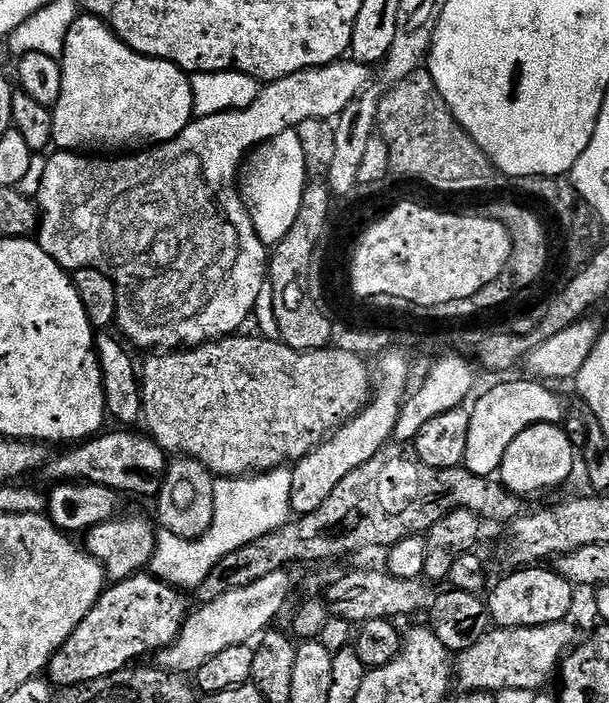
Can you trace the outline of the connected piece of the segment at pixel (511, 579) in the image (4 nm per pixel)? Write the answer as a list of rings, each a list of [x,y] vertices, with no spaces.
[[[529,566],[509,571],[505,580],[491,585],[486,596],[486,612],[497,628],[533,628],[543,624],[558,624],[569,619],[574,586],[564,576],[548,566]]]

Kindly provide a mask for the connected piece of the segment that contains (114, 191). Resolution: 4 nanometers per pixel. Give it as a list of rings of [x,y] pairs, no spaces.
[[[341,58],[334,64],[328,64],[325,68],[311,68],[298,74],[290,74],[281,80],[273,80],[267,86],[259,89],[259,96],[250,105],[242,109],[234,109],[229,112],[216,113],[213,116],[193,119],[191,124],[182,130],[170,142],[155,145],[147,150],[137,151],[135,154],[120,154],[115,158],[97,158],[92,154],[69,152],[67,150],[53,151],[53,156],[44,164],[44,173],[40,176],[40,189],[34,193],[34,199],[40,210],[40,226],[38,229],[38,243],[54,262],[58,262],[65,270],[78,268],[93,268],[102,274],[106,274],[116,283],[116,318],[115,327],[124,331],[123,339],[129,344],[137,344],[140,348],[152,348],[148,350],[184,350],[189,346],[199,346],[209,342],[215,342],[225,336],[239,333],[240,328],[248,320],[248,315],[256,308],[260,295],[266,292],[266,265],[269,263],[269,249],[260,240],[260,235],[254,230],[252,219],[244,203],[240,200],[238,187],[238,173],[245,163],[247,154],[251,148],[259,149],[268,139],[282,134],[287,128],[296,129],[300,123],[307,119],[320,119],[331,121],[339,117],[342,110],[352,100],[355,100],[361,92],[369,87],[369,65],[357,63],[352,58]]]

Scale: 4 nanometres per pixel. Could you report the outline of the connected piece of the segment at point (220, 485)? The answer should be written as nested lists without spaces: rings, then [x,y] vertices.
[[[287,467],[273,468],[271,472],[249,474],[235,478],[220,478],[214,486],[214,518],[210,530],[196,540],[178,538],[178,534],[156,532],[156,545],[150,561],[151,575],[163,584],[181,590],[195,590],[234,550],[276,532],[289,523],[293,515],[290,494],[292,474]]]

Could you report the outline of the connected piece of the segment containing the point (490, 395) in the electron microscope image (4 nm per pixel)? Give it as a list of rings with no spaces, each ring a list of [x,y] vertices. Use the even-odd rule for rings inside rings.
[[[535,378],[523,379],[496,384],[476,405],[471,405],[470,432],[466,434],[463,463],[470,474],[495,477],[510,442],[522,430],[535,424],[560,424],[563,421],[564,404],[548,389],[551,387]]]

